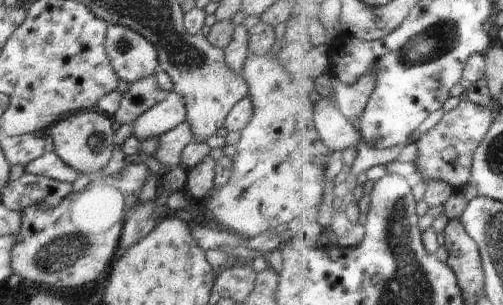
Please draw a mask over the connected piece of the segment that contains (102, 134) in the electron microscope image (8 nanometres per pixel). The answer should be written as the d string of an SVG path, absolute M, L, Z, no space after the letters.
M96 109L79 111L66 115L52 124L44 135L52 137L55 152L66 164L79 174L96 175L113 156L115 148L115 130L117 124L106 114Z

